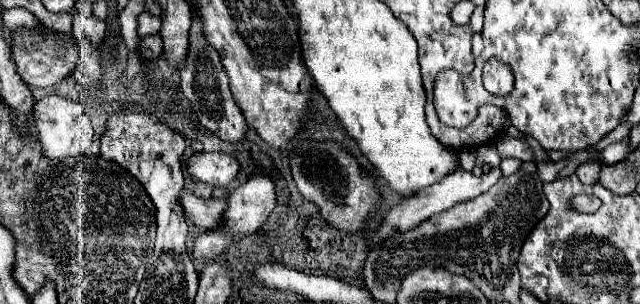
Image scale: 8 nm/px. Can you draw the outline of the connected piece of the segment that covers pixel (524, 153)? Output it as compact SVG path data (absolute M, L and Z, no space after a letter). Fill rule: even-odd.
M502 132L498 146L496 146L500 158L518 158L522 162L534 162L534 150L530 146L526 146L522 140L512 138L508 134Z

